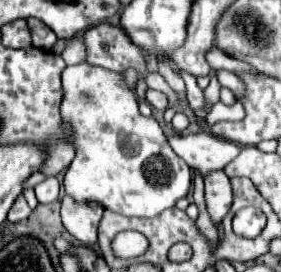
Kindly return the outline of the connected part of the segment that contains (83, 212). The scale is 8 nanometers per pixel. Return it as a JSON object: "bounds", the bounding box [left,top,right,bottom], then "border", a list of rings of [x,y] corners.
{"bounds":[61,196,103,246],"border":[[[63,196],[61,218],[63,226],[85,246],[97,242],[97,226],[101,220],[103,208],[99,204],[77,204],[71,196]]]}

